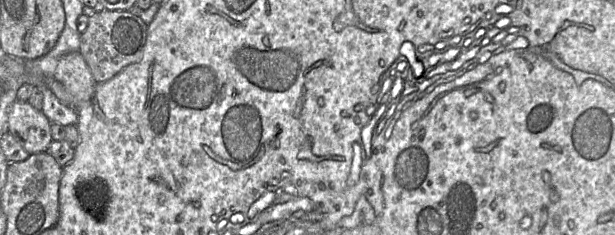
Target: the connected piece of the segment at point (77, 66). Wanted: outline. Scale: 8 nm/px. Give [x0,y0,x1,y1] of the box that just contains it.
[54,51,97,110]

